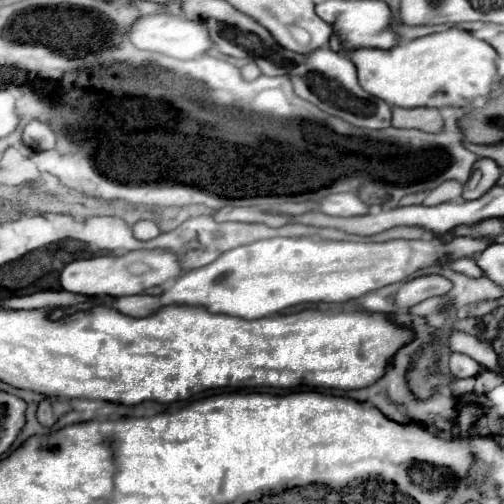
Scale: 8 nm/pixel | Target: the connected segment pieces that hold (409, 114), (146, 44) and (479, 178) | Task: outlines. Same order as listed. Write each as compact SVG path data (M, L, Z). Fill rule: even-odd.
M393 107L391 109L391 125L393 127L403 127L403 129L421 129L427 133L437 133L443 127L443 119L437 109L403 109L403 107Z
M147 15L147 17L141 17L131 27L129 35L131 35L131 41L139 49L151 49L151 51L171 55L171 57L181 57L181 59L201 57L215 47L215 43L211 43L211 35L209 35L205 23L199 21L199 19L187 19L185 15L181 15L181 17L175 17L175 15Z
M479 159L473 165L471 179L463 187L463 199L479 199L483 193L487 193L499 179L499 165L491 159Z

